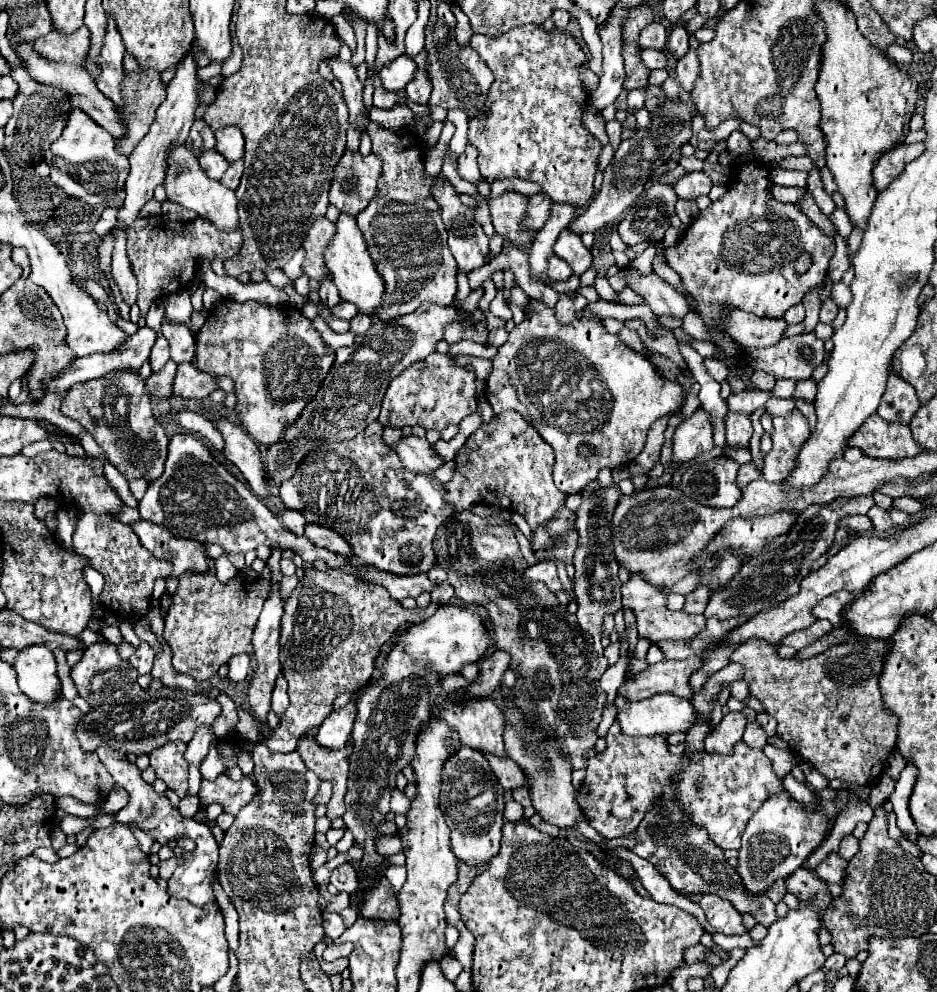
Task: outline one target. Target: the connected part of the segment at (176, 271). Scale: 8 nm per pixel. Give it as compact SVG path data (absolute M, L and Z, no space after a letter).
M164 215L135 220L127 230L127 256L131 262L131 270L139 282L137 306L141 310L141 316L147 316L149 306L157 298L185 290L185 286L195 278L195 264L201 258L207 256L209 260L213 260L218 256L224 261L235 256L241 250L241 244L241 226L237 226L233 232L221 232L203 218L197 218L189 224L169 221Z

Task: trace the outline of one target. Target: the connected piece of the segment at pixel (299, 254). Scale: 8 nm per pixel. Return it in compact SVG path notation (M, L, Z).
M299 248L299 250L293 254L293 258L291 258L281 270L283 270L291 280L295 280L297 276L303 274L303 270L301 270L301 262L303 262L303 258L305 258L305 250Z

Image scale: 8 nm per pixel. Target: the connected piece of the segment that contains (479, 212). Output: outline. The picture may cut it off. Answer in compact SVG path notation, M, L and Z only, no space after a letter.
M475 198L475 220L477 222L481 222L481 226L483 226L483 232L489 236L489 238L493 238L495 236L495 228L493 228L493 224L491 224L491 214L489 214L489 204L487 204L487 200L483 200L483 198Z

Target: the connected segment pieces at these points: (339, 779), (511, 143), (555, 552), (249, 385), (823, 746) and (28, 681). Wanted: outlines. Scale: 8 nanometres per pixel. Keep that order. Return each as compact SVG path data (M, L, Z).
M307 736L297 742L297 752L305 766L315 772L321 780L329 780L333 784L333 796L327 804L327 818L335 820L345 814L345 792L347 792L347 770L349 770L349 752L351 744L345 744L341 750L329 750L315 742L315 738Z
M527 24L527 26L521 26L521 28L513 28L509 30L505 36L499 36L499 38L489 38L489 36L481 36L481 34L475 34L471 38L471 48L479 52L481 60L487 62L487 66L493 70L495 74L495 82L493 82L493 88L489 88L489 100L485 102L487 106L487 116L485 116L485 108L479 116L471 118L469 120L469 144L477 148L477 162L479 162L479 168L481 168L481 174L483 178L487 180L503 180L503 178L523 178L523 180L531 180L531 182L537 182L545 194L549 194L549 198L557 204L577 204L579 206L585 206L589 204L589 200L593 200L595 196L595 188L593 188L593 180L595 180L595 174L597 174L597 156L599 156L599 150L601 150L601 142L585 128L583 124L583 110L589 102L589 94L583 86L583 80L579 78L579 66L587 62L587 54L583 52L583 48L577 44L577 40L569 34L563 34L559 30L553 30L553 32L545 32L541 26L535 26L535 24Z
M567 508L561 510L559 516L555 516L549 524L537 528L533 532L533 552L539 560L561 560L563 564L573 562L573 552L577 550L577 530L575 526L575 514L567 516Z
M253 300L247 302L221 302L203 324L197 336L197 366L209 374L229 376L235 384L235 414L247 434L257 444L273 444L283 438L283 430L287 424L293 424L301 410L313 400L323 378L327 376L331 364L335 360L335 352L323 342L313 322L307 320L301 310L291 306L265 306Z
M749 640L733 652L733 662L745 666L745 680L749 682L749 692L759 698L767 714L777 720L777 736L789 744L793 752L811 762L827 780L839 778L847 786L851 784L871 784L885 770L887 756L895 748L897 740L897 716L887 712L881 702L879 674L883 660L889 652L889 640L863 640L847 642L827 648L825 652L809 660L781 660L775 648L769 648L765 640Z
M37 644L23 648L19 650L13 666L21 692L35 702L51 704L59 696L61 686L57 678L57 662L49 648Z

